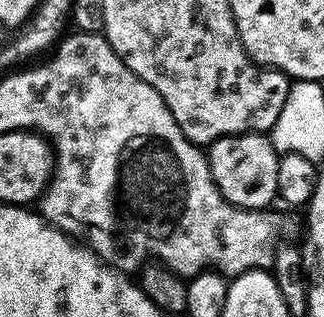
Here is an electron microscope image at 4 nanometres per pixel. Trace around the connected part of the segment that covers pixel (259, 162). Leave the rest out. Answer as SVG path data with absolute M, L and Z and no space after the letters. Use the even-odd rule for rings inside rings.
M241 133L235 137L221 137L208 147L210 174L216 187L232 203L241 209L265 209L275 204L278 188L276 171L280 154L269 136L260 133Z

